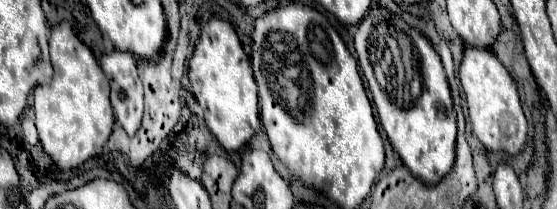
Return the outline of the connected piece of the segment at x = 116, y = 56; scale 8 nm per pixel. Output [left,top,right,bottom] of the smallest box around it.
[100,51,144,135]

